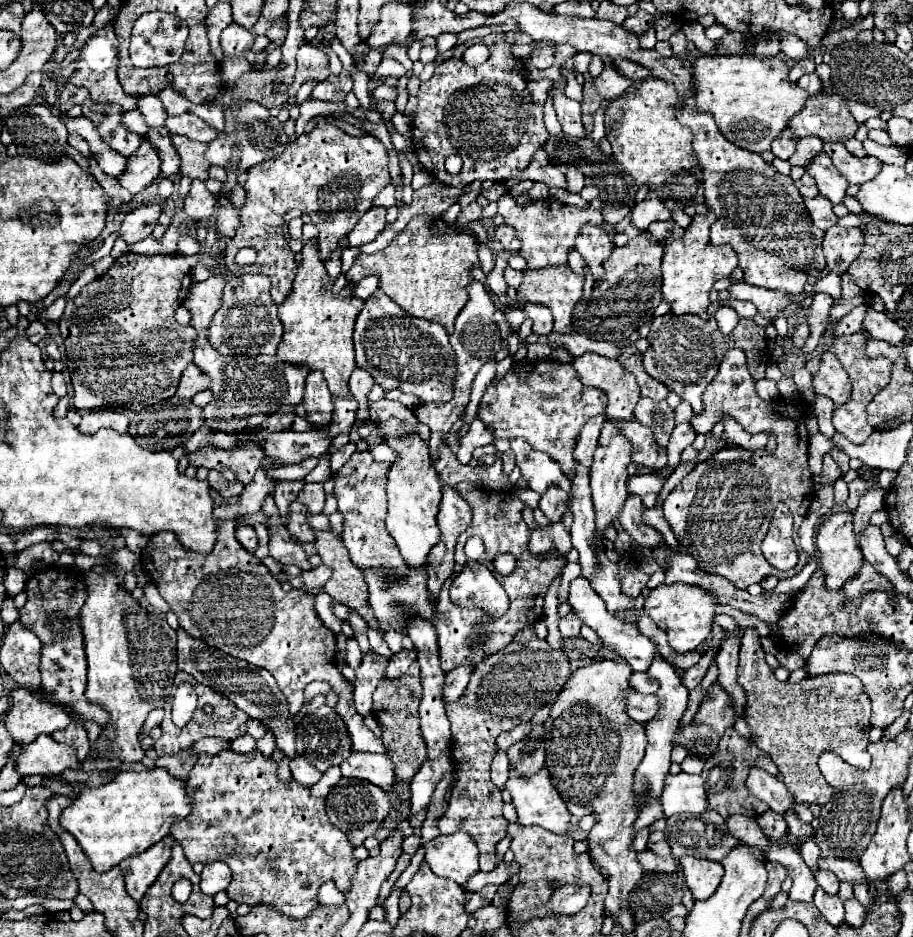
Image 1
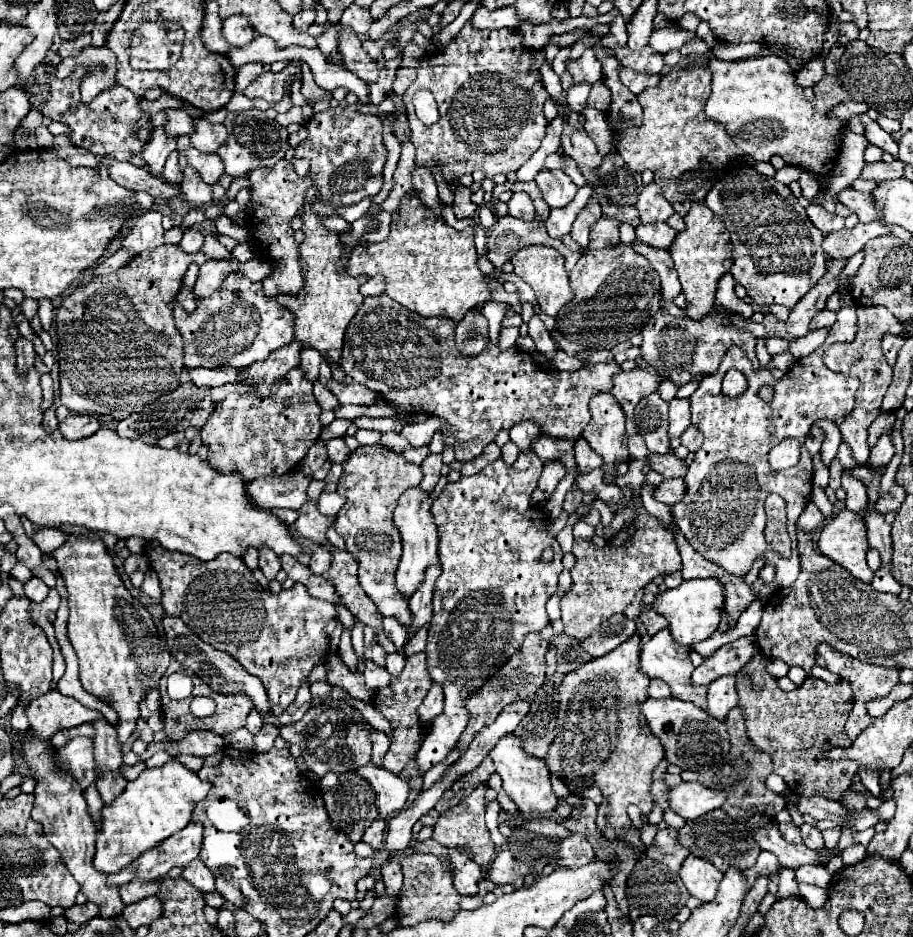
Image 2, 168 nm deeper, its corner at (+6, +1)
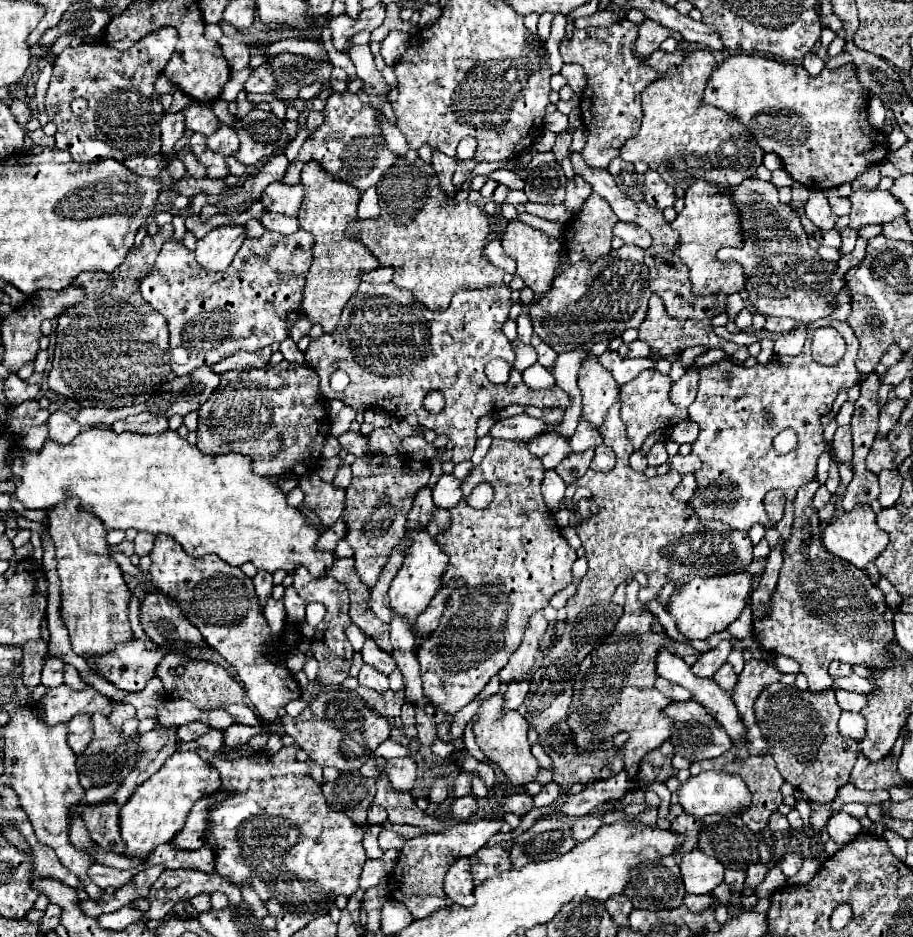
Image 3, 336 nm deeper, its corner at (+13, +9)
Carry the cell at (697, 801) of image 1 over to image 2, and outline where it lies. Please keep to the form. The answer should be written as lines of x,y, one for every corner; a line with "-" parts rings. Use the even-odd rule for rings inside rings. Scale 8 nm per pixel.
680,783
668,789
668,805
674,813
678,813
684,819
696,819
712,809
718,809
726,795
716,793
700,783

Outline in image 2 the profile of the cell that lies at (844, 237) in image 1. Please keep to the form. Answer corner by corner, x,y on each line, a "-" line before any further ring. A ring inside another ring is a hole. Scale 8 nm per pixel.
858,223
854,229
840,229
834,233
828,233
822,241
822,249
828,257
832,259
850,259
858,251
864,249
864,245
878,237
878,235
888,235
890,231
878,223

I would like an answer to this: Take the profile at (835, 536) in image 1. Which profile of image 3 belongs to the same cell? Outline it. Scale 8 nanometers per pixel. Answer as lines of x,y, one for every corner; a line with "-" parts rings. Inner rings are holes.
855,505
851,513
843,513
833,523
829,523
823,533
823,545
827,547
827,551
849,561
859,569
865,569
867,563
877,559
881,551
887,547
887,543
889,543
889,535
883,529
879,529
871,505

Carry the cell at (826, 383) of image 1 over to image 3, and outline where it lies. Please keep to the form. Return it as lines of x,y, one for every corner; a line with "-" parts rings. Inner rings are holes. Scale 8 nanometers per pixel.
821,319
807,327
803,353
797,357
775,355
767,365
755,365
751,369
723,359
701,369
699,393
689,407
689,417
699,425
693,453
703,461
703,469
695,473
699,489
689,505
701,521
719,519
731,529
749,531
753,523
767,523
767,513
763,509
765,493
781,489
787,497
787,513
781,521
787,531
781,531
781,535
785,539
789,537
795,493
807,481
817,479
817,459
829,449
823,437
821,417
831,411
841,389
849,389
859,381
859,371
855,369
857,349
859,341
845,321
-
819,327
841,329
847,343
845,357
831,367
819,365
811,355
813,333
-
767,415
773,419
767,421
-
783,429
793,429
799,443
789,453
779,455
773,449
773,439

